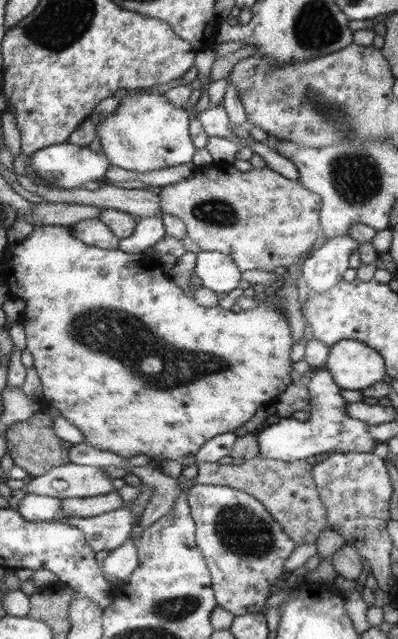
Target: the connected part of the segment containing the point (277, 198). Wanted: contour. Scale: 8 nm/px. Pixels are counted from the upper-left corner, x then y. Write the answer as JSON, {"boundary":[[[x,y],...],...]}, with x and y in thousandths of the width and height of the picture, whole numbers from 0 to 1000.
{"boundary":[[[583,258],[487,260],[477,277],[405,293],[397,305],[405,332],[455,343],[467,369],[495,382],[503,393],[565,396],[611,424],[648,421],[686,426],[691,418],[726,419],[746,413],[751,401],[781,390],[809,362],[809,354],[802,352],[807,310],[751,288],[746,280],[719,280],[671,261],[633,261],[611,269]]]}

